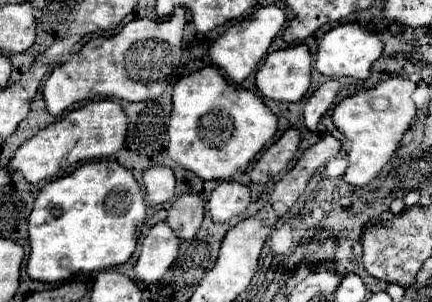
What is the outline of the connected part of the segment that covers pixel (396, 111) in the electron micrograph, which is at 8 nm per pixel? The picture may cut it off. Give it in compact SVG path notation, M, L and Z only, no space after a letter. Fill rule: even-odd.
M392 77L388 81L378 83L374 89L360 91L344 101L340 101L332 111L332 123L346 135L348 139L348 159L350 165L344 173L344 181L350 185L368 185L380 169L390 161L390 157L400 147L402 137L408 133L412 119L416 117L416 105L412 101L412 93L416 83L406 77Z

